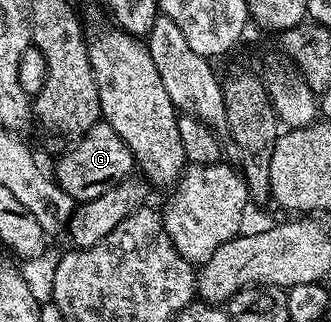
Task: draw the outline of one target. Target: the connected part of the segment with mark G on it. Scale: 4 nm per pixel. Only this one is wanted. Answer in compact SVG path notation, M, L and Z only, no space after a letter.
M99 123L71 145L72 148L56 164L54 179L60 188L77 202L85 202L105 194L115 184L122 183L134 172L132 151L109 124Z

